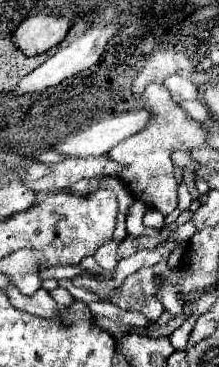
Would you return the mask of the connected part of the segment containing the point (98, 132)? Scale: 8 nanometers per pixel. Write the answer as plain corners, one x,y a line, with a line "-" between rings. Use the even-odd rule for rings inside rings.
148,110
114,114
106,120
90,124
82,132
70,134
60,144
56,144
56,150
66,156
104,156
112,146
116,146
124,138
130,138
132,134
144,130
150,118
152,114
148,114

